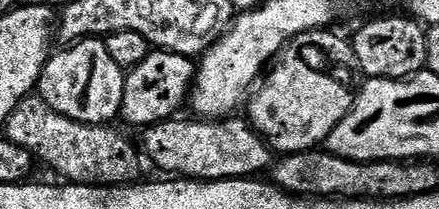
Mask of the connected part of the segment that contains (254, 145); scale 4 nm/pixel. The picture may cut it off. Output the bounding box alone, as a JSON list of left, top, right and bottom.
[142,118,274,182]

